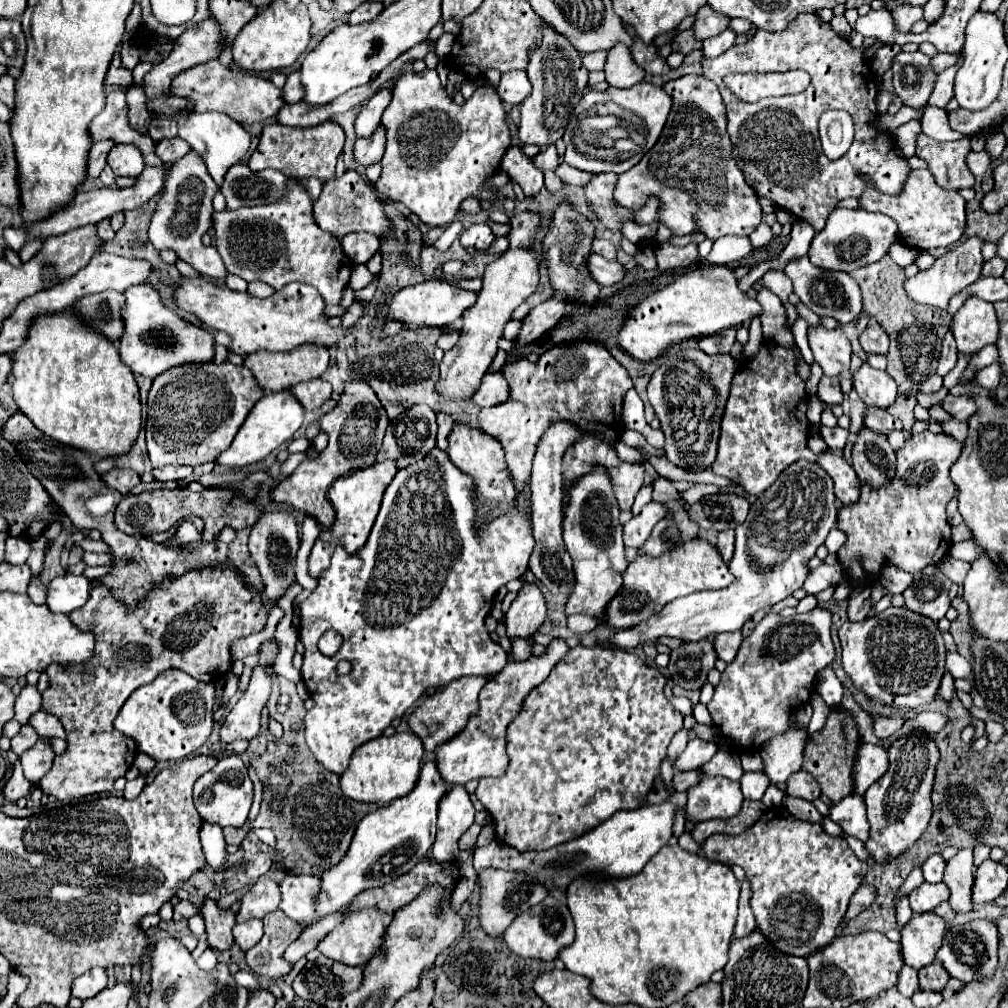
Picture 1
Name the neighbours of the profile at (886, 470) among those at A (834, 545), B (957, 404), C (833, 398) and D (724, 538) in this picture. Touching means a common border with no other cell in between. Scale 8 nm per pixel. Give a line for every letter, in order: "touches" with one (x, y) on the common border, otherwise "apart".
A: apart
B: apart
C: apart
D: apart

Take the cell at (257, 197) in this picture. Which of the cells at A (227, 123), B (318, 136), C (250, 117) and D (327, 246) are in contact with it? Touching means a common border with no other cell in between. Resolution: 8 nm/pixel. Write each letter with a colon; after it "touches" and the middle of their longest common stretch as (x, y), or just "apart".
A: touches (222, 183)
B: touches (268, 168)
C: apart
D: touches (264, 204)

